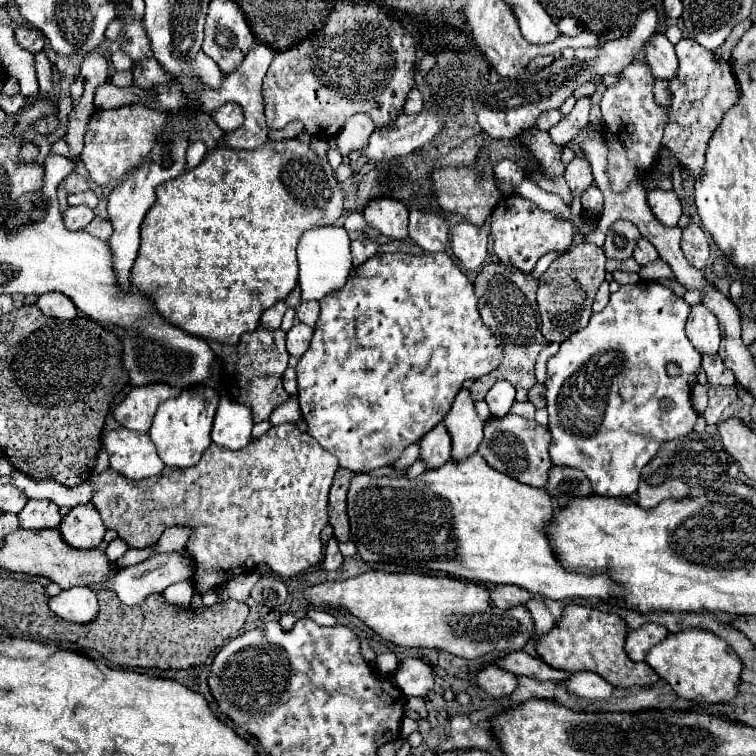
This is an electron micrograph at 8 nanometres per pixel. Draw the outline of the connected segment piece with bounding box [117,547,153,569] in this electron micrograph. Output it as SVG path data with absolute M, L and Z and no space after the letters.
M149 547L149 549L129 549L121 559L117 559L117 569L131 567L131 565L135 565L135 563L145 561L151 551L153 551L153 547Z

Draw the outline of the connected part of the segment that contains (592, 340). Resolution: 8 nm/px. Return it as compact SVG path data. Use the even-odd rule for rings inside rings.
M639 281L635 285L621 285L617 293L611 295L611 301L607 305L607 309L603 309L601 313L593 313L589 319L589 325L577 333L573 333L567 341L561 343L561 349L555 357L551 357L547 361L547 411L549 411L549 429L551 429L551 445L549 445L549 455L553 465L561 465L561 467L575 467L579 471L583 471L587 475L587 479L593 485L593 493L595 495L603 495L603 497L629 497L637 491L637 483L639 483L639 473L641 469L657 455L659 447L675 437L683 437L687 433L693 431L693 423L697 419L697 413L691 405L691 385L689 385L689 377L697 375L701 371L701 353L691 345L689 337L685 335L685 321L689 315L689 305L685 303L683 297L675 295L669 287L661 285L661 283L653 283L653 281ZM675 363L679 367L679 375L669 375L667 373L667 365Z

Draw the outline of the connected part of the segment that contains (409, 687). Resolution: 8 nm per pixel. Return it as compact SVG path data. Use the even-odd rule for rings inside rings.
M407 657L401 661L395 673L395 685L407 695L407 697L425 697L433 685L435 675L427 663L415 657Z

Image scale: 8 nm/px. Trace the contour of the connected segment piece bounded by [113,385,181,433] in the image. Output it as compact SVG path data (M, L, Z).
M145 385L145 387L135 387L131 389L131 393L123 399L123 403L119 403L113 409L113 417L119 425L131 429L131 431L143 431L147 433L157 405L161 405L163 401L175 397L181 389L177 387L169 387L169 385Z

